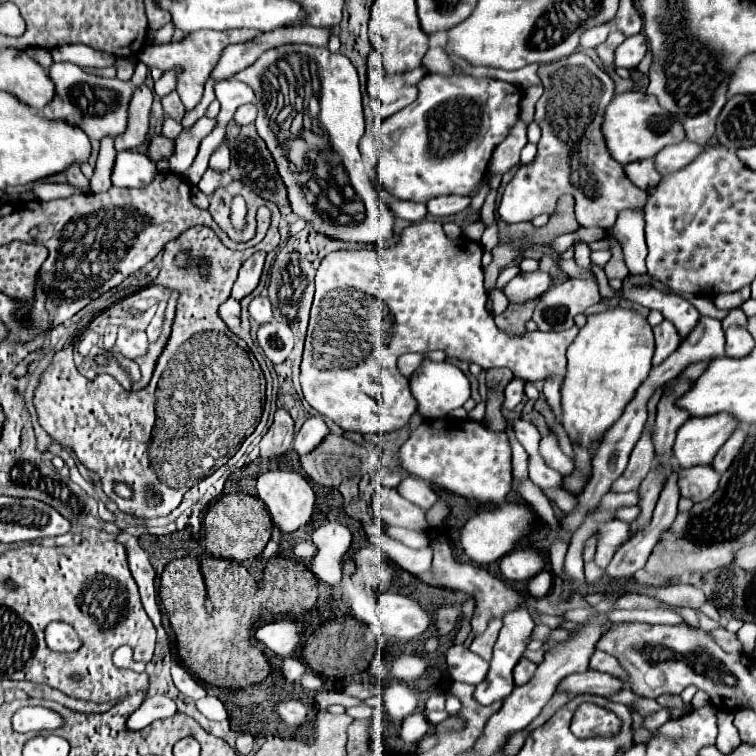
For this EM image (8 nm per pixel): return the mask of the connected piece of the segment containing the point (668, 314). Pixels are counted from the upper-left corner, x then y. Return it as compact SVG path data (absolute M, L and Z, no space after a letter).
M630 287L630 289L620 289L616 291L620 297L634 301L638 305L644 305L648 309L656 309L664 315L664 319L672 321L674 327L678 329L680 339L686 339L688 333L696 327L696 323L700 321L700 313L698 309L686 301L680 295L672 295L672 293L664 293L658 291L656 287Z

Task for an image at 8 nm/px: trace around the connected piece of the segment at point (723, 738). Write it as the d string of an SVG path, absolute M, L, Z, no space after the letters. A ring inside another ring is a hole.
M718 711L718 729L720 729L720 733L718 733L718 739L716 739L716 747L724 755L732 753L742 743L732 719L734 719L734 711Z

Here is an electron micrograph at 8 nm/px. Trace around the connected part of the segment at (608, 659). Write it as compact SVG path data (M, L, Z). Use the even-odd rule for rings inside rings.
M594 651L592 659L590 659L590 669L596 669L596 671L606 671L606 673L612 673L616 677L620 677L622 681L628 681L628 673L620 667L620 663L616 661L616 657L604 653L604 651Z

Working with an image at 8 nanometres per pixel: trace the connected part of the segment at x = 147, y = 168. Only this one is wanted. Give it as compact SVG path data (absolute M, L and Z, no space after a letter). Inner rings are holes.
M120 151L112 169L116 187L146 187L156 175L156 163L138 151Z

